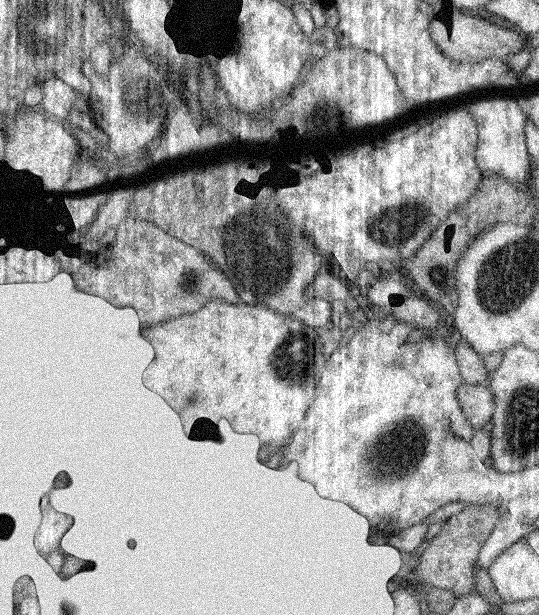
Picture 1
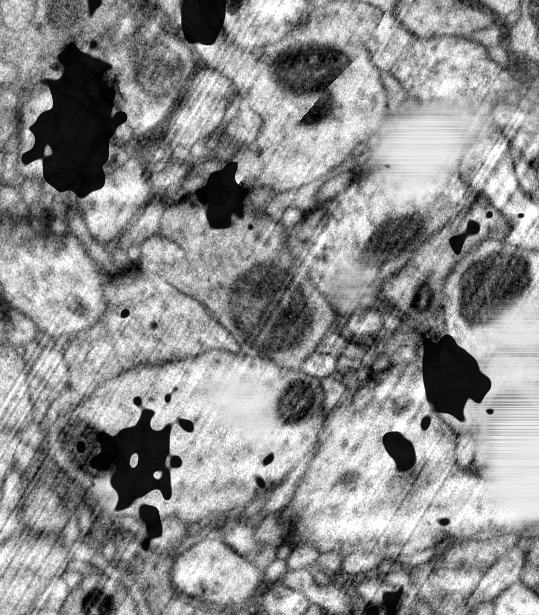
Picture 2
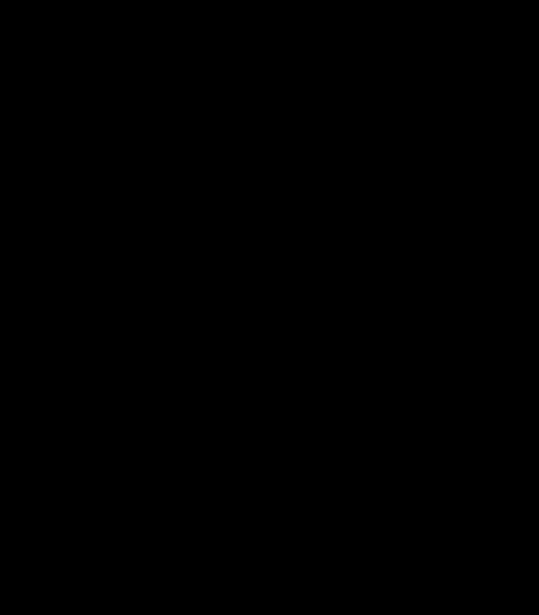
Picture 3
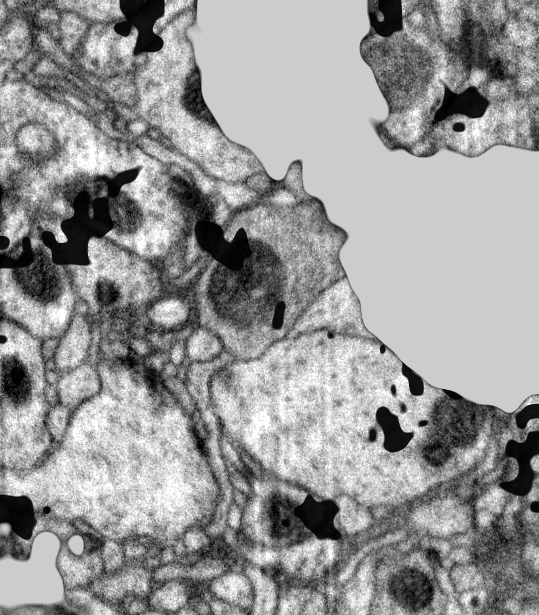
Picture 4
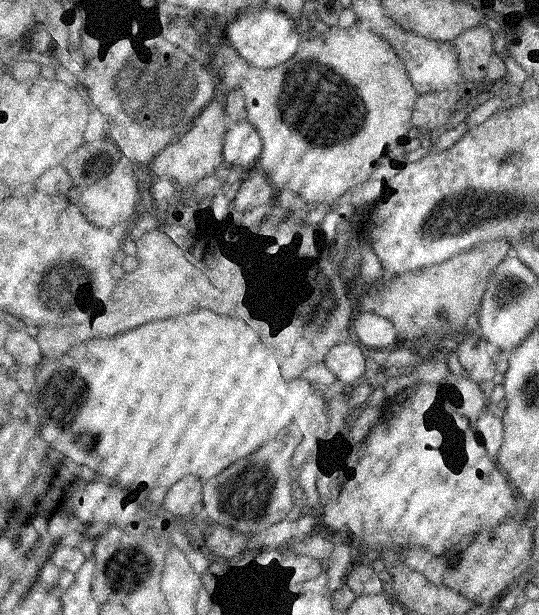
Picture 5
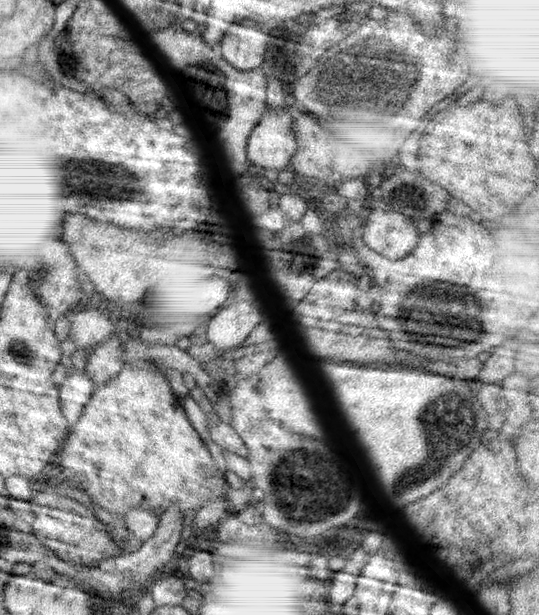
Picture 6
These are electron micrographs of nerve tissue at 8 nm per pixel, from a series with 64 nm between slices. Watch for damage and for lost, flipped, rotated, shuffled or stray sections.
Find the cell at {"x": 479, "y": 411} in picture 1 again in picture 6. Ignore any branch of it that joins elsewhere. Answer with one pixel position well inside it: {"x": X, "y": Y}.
{"x": 106, "y": 360}

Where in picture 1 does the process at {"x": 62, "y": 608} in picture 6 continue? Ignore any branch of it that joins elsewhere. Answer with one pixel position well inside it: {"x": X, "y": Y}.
{"x": 522, "y": 572}

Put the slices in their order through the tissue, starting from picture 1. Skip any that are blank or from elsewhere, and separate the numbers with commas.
1, 2, 4, 5, 6

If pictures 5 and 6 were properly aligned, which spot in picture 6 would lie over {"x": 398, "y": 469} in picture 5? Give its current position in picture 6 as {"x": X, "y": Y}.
{"x": 165, "y": 441}

